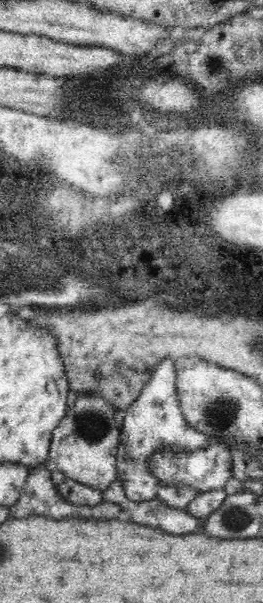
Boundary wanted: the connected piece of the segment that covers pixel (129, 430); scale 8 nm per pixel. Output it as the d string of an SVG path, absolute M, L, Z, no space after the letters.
M166 357L152 373L141 390L140 397L124 412L120 423L120 442L117 450L117 478L122 479L124 493L131 501L162 501L172 509L184 510L200 493L188 485L162 484L150 473L152 454L166 449L171 452L194 452L211 443L209 436L188 426L180 411L176 390L176 367L172 357Z

